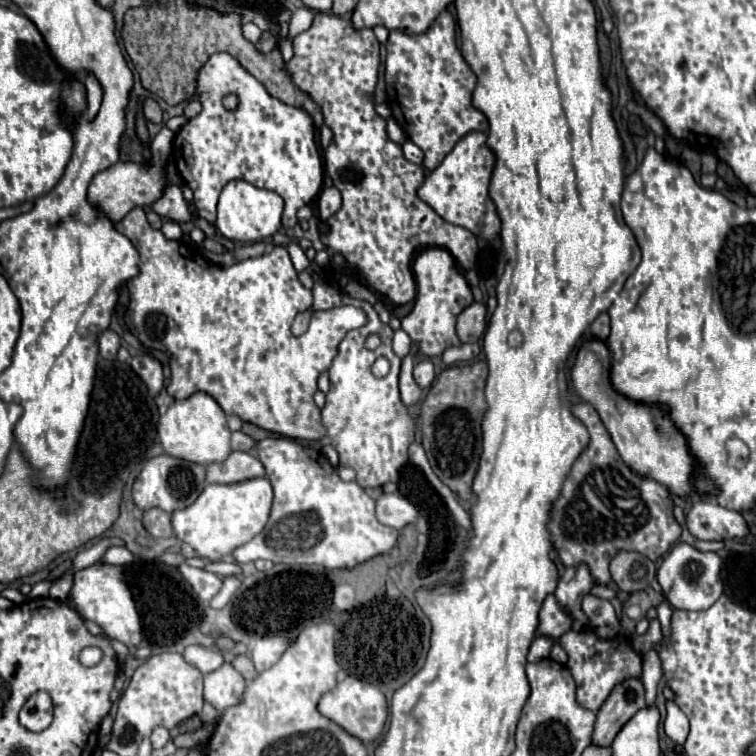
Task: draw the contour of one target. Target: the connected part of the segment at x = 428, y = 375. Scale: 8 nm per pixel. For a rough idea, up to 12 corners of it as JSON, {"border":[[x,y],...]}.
{"border":[[430,359],[414,367],[414,379],[422,389],[434,381],[434,365]]}

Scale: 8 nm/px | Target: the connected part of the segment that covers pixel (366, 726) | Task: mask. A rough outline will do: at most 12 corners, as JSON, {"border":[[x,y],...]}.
{"border":[[346,677],[318,705],[364,743],[386,723],[386,697]]}

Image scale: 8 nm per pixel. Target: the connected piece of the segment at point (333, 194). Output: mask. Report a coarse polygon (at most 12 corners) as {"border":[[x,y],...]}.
{"border":[[336,187],[320,193],[318,213],[326,221],[340,209],[342,197]]}

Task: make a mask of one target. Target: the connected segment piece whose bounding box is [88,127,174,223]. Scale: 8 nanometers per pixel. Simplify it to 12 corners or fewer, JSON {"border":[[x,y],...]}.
{"border":[[174,133],[152,139],[152,165],[114,163],[88,203],[118,223],[160,197]]}

